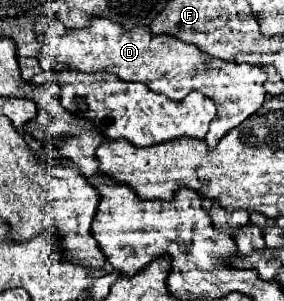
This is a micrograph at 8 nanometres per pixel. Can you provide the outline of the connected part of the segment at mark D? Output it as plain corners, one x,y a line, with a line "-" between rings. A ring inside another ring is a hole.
93,20
89,28
67,30
61,38
39,36
39,40
41,52
37,60
45,70
111,72
125,82
143,82
151,92
171,100
183,100
191,90
203,92
203,96
211,98
217,107
217,114
204,138
209,148
214,148
229,130
255,114
267,96
263,88
267,74
259,66
233,64
211,56
203,60
203,52
197,50
197,46
185,44
175,36
153,36
147,26
127,32
111,20
-
207,64
211,64
211,68
207,68

